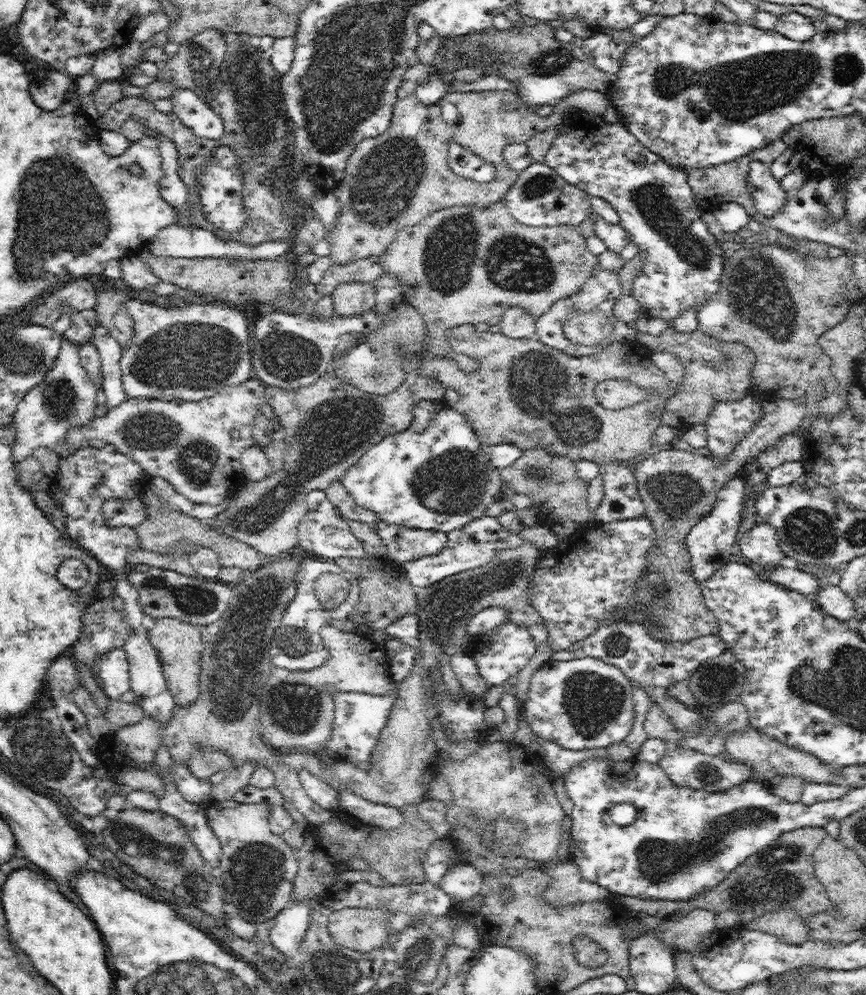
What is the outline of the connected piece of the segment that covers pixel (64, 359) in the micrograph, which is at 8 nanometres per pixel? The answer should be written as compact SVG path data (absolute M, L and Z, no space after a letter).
M64 339L54 368L48 372L42 383L25 394L13 415L16 442L12 446L12 459L16 463L20 462L32 455L34 448L38 446L53 450L61 458L68 457L75 451L64 441L70 428L86 427L92 423L95 420L96 408L98 388L78 361L77 346Z

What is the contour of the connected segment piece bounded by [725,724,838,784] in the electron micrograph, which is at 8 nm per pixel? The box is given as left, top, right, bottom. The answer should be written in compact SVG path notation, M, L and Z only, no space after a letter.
M750 724L741 733L738 731L730 733L726 737L725 748L729 757L733 757L737 762L743 762L751 768L751 778L754 781L765 783L776 775L791 774L801 776L806 783L830 784L834 783L834 778L838 776L833 765L824 764L822 760L808 752L790 748L778 739L758 731Z

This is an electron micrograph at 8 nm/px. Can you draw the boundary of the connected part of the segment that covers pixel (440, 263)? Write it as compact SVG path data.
M504 200L487 206L458 204L436 210L420 223L398 230L394 242L378 256L378 263L384 272L395 274L399 279L402 300L417 308L422 315L428 331L428 351L440 359L453 354L448 338L450 330L466 323L499 324L504 313L514 306L523 308L538 319L557 300L576 294L594 276L597 262L597 256L588 251L586 237L580 234L577 227L522 224L510 215Z

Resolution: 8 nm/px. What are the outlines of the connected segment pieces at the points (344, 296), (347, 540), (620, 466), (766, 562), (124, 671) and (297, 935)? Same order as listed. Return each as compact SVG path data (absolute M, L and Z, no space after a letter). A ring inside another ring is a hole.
M365 282L339 284L330 294L334 315L349 317L372 311L376 305L376 292L374 285Z
M312 490L308 494L307 513L299 522L297 539L300 546L313 558L333 560L338 557L364 558L366 556L362 543L350 532L349 521L336 512L334 505L322 490Z
M617 460L603 466L601 471L604 473L604 496L593 511L593 518L608 523L643 516L645 506L638 493L634 468Z
M759 521L753 528L746 531L739 540L740 550L748 560L760 566L780 566L786 553L778 545L778 533L774 526Z
M123 647L98 655L95 660L97 674L95 677L103 683L103 691L109 699L119 699L131 688L129 677L129 663Z
M318 895L311 899L293 902L290 908L284 909L278 916L274 927L270 929L269 937L272 939L274 948L286 955L288 962L299 952L299 944L302 942L310 922L310 908L317 903Z

